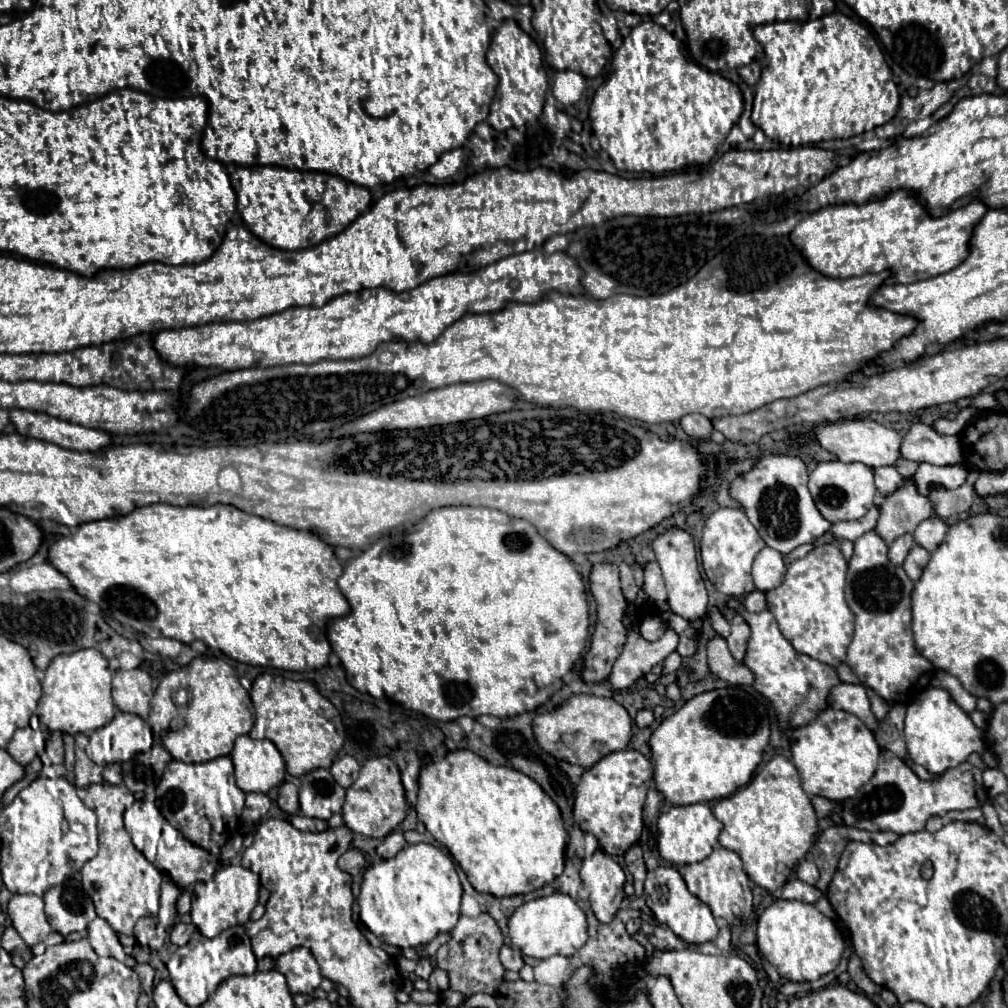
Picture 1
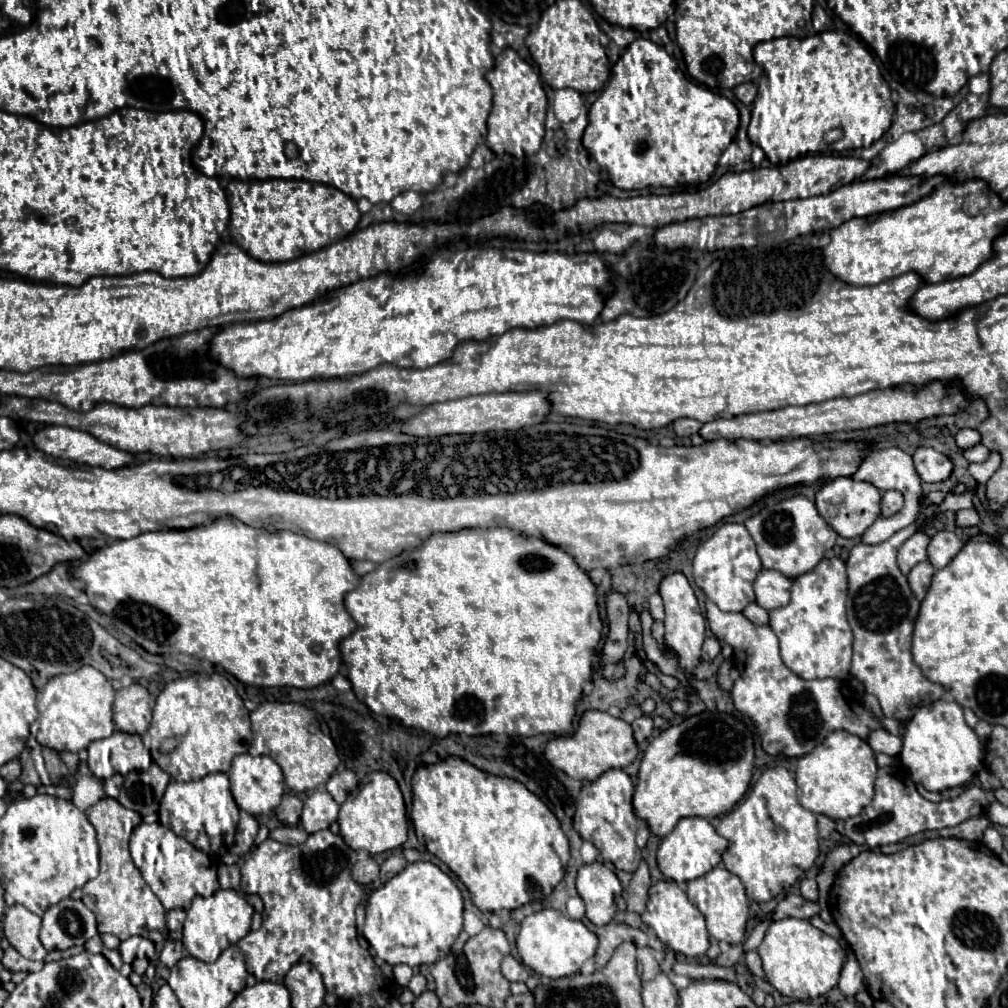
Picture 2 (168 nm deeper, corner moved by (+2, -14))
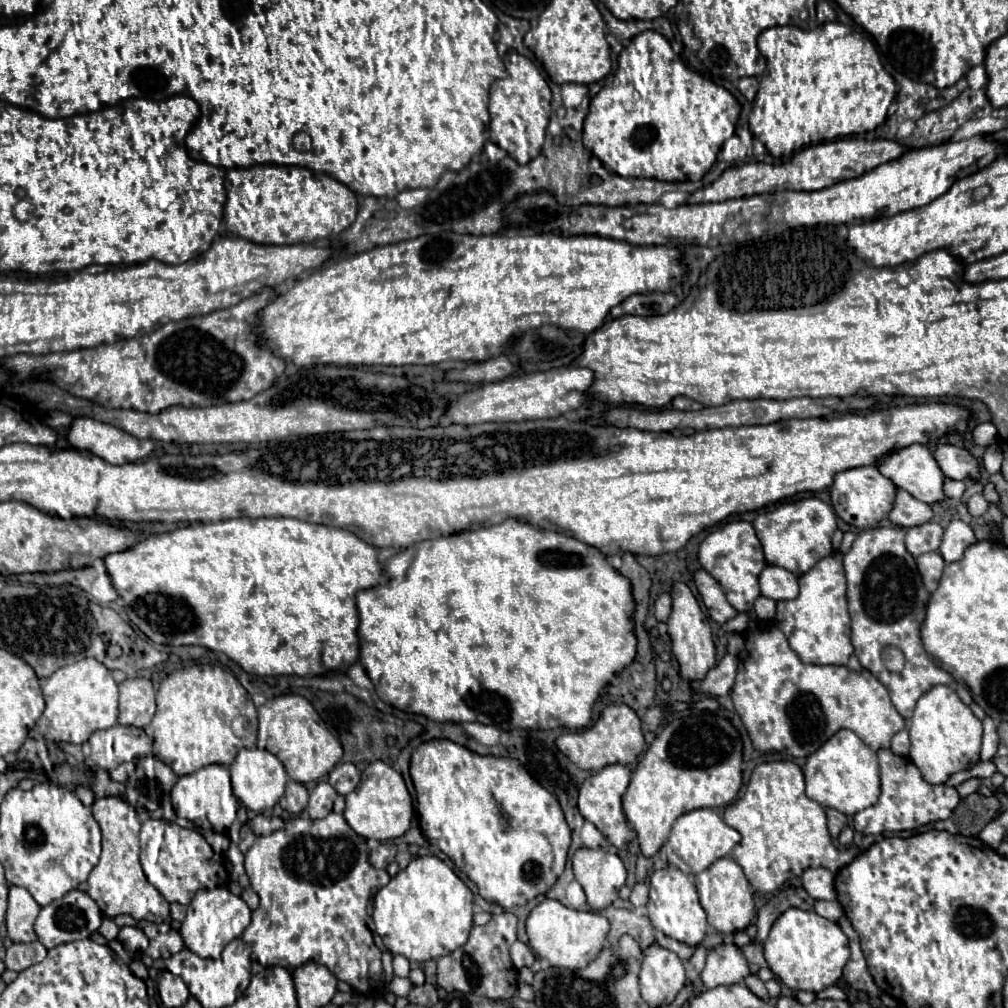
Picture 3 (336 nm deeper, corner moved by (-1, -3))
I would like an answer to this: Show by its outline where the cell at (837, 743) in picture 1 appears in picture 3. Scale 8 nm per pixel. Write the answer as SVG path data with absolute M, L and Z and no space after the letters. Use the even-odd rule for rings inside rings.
M849 729L835 733L819 751L809 755L803 773L807 783L807 797L823 807L837 809L845 815L855 815L871 807L879 799L881 783L877 755Z

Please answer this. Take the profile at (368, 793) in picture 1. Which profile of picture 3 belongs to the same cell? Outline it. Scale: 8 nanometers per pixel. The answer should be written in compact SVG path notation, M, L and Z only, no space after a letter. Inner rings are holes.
M375 761L365 769L359 787L355 791L351 791L345 797L345 801L347 801L347 805L345 805L343 815L349 823L349 827L365 839L389 841L389 839L401 837L411 825L413 801L405 787L405 781L399 771L395 771L391 765L387 765L383 761Z

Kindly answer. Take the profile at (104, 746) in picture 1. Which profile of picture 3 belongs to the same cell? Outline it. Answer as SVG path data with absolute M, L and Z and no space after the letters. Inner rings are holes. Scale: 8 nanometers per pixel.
M113 725L103 731L95 731L89 737L91 761L105 771L113 771L125 761L147 755L151 751L149 737L143 729Z

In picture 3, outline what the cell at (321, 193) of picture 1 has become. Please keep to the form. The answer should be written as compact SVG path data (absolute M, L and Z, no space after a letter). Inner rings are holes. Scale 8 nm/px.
M253 165L247 169L229 169L225 175L225 225L227 229L247 241L265 245L293 245L329 239L345 231L357 217L357 195L337 179L305 167L285 165Z

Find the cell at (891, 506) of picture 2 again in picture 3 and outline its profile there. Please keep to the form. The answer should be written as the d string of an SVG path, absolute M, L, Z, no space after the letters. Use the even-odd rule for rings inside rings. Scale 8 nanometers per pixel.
M903 489L897 491L895 505L893 505L891 513L889 513L889 521L893 525L909 529L909 527L917 527L921 523L931 521L931 517L933 517L933 511L931 511L929 503L923 503L923 501L915 499L913 495L909 495Z

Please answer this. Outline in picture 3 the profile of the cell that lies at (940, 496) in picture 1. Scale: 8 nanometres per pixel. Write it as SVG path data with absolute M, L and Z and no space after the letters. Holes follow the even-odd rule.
M977 493L977 495L971 495L971 497L969 497L967 507L969 507L969 513L971 513L973 517L979 517L979 515L983 515L983 513L987 511L989 503L987 503L987 499L985 499L981 493Z

